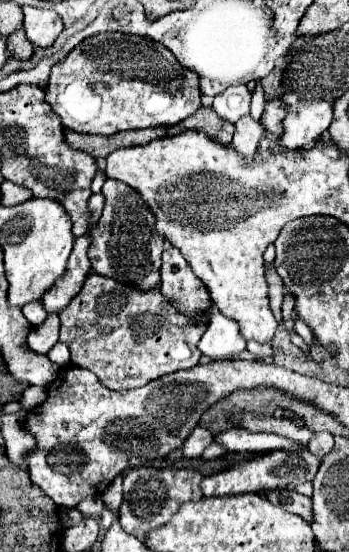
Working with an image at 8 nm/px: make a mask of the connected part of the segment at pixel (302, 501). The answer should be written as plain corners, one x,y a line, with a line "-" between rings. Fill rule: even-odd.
270,490
268,500
288,512
302,516
306,522
312,522
312,498
302,496
294,490

